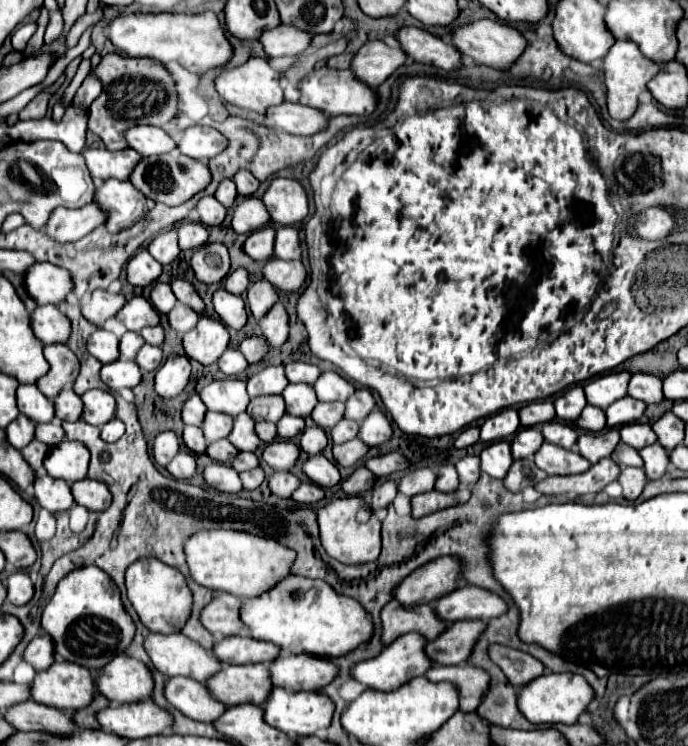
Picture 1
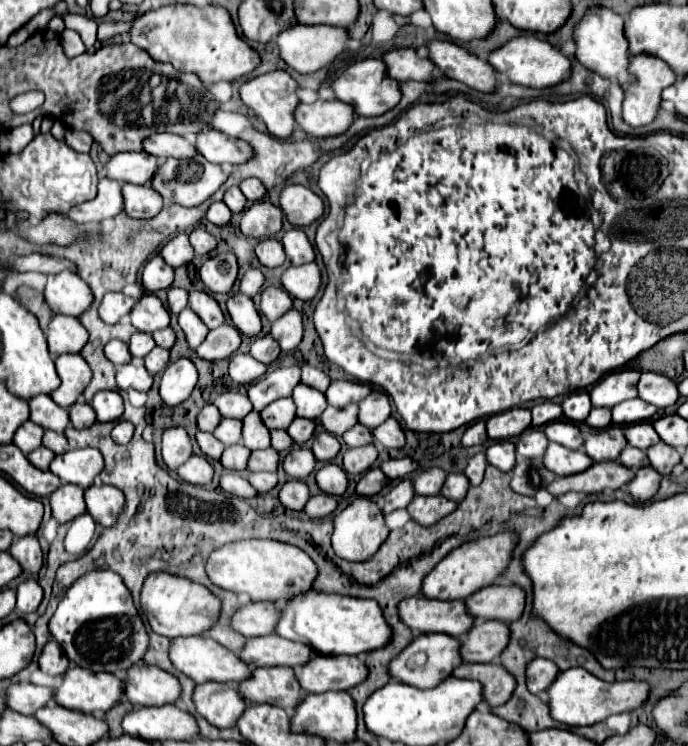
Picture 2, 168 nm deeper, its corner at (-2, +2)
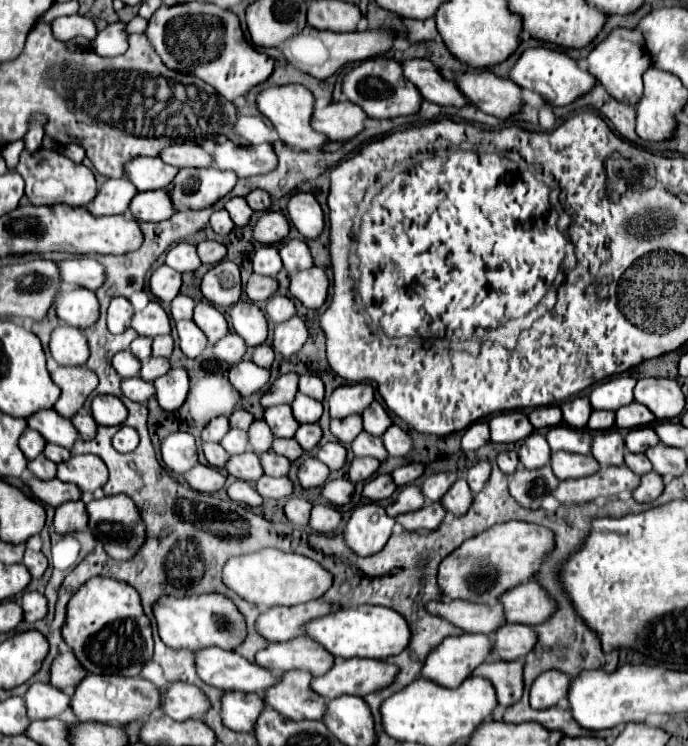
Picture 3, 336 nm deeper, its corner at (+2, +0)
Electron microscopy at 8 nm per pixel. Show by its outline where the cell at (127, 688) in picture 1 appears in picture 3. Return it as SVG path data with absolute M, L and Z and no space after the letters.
M170 682L162 690L162 710L172 720L202 718L208 710L208 700L202 690L186 682Z

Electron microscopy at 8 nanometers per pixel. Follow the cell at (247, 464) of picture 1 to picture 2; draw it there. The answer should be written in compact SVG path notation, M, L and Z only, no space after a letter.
M266 448L266 450L252 452L248 460L248 470L250 472L276 472L278 464L280 464L278 452L272 448Z

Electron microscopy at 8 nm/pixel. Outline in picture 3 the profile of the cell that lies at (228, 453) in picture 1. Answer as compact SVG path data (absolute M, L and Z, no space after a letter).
M250 450L244 452L244 454L230 456L230 460L226 462L224 468L234 478L240 478L240 480L246 480L246 482L256 482L262 476L260 458L254 452L250 452Z

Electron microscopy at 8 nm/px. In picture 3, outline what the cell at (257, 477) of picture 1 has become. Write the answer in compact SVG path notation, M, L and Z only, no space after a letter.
M262 476L260 480L254 482L256 492L264 498L288 498L292 494L292 482L284 476L272 478L272 476Z

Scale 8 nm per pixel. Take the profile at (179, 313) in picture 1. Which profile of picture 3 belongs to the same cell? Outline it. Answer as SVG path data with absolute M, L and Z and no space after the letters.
M192 320L176 322L176 330L178 330L178 338L180 338L180 348L188 358L196 358L206 350L208 340L206 340L204 332Z

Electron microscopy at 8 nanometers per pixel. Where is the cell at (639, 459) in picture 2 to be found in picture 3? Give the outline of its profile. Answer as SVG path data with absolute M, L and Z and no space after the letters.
M626 452L624 462L626 462L626 466L628 466L634 474L638 474L638 476L642 476L642 474L646 474L646 472L652 470L652 464L650 464L650 460L648 460L644 454Z

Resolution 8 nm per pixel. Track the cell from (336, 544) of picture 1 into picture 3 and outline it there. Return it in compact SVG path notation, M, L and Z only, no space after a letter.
M376 502L356 506L344 528L344 544L356 556L372 556L384 548L392 534L394 518L388 518Z

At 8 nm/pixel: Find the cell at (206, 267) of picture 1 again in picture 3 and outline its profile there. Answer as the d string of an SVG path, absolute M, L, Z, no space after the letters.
M230 260L218 262L212 270L208 270L202 278L200 290L208 302L214 306L232 306L238 302L242 284L240 284L240 268Z

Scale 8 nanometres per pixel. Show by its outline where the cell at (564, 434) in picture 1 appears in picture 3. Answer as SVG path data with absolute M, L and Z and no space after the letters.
M558 424L548 430L546 440L550 448L556 450L566 450L566 452L576 452L576 454L590 454L590 432L578 430L578 428L568 428L566 424Z

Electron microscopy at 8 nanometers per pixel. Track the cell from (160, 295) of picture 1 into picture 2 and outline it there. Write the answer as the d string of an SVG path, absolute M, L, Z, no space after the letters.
M170 288L168 290L168 308L174 314L180 314L188 306L188 292L182 288Z

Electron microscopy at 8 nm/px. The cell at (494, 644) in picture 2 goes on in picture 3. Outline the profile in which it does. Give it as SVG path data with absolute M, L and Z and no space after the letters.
M502 624L492 632L492 654L498 660L518 660L536 644L536 632L524 624Z

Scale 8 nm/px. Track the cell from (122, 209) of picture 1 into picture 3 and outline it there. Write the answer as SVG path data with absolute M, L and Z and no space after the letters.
M150 190L150 192L138 192L132 198L130 204L132 216L140 222L162 222L172 216L174 208L170 202L168 192L164 190Z

